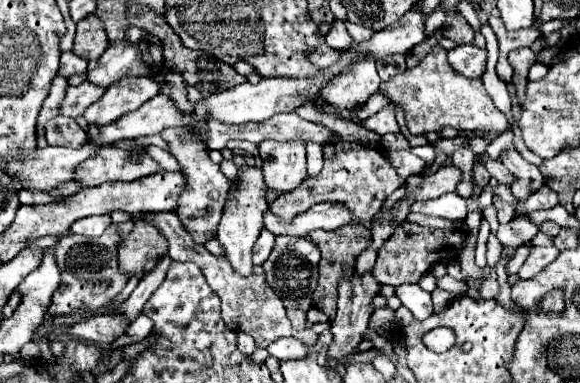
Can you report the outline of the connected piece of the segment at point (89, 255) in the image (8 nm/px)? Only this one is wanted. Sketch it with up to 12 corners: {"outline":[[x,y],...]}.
{"outline":[[132,221],[54,245],[50,315],[96,311],[124,289],[118,245]]}

